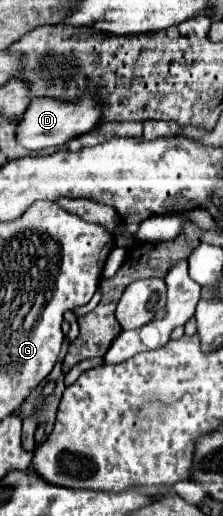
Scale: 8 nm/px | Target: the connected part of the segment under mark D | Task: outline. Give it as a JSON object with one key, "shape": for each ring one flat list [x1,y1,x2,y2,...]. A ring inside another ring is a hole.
{"shape":[[88,94,74,102,60,102,60,100,52,100,52,98,34,98,18,122,16,138,18,138,20,146,24,146,28,150,44,150,44,148,52,148,52,146,62,146,68,140,78,138,80,134,86,134,92,128,96,128,100,116,102,116,100,104]]}

